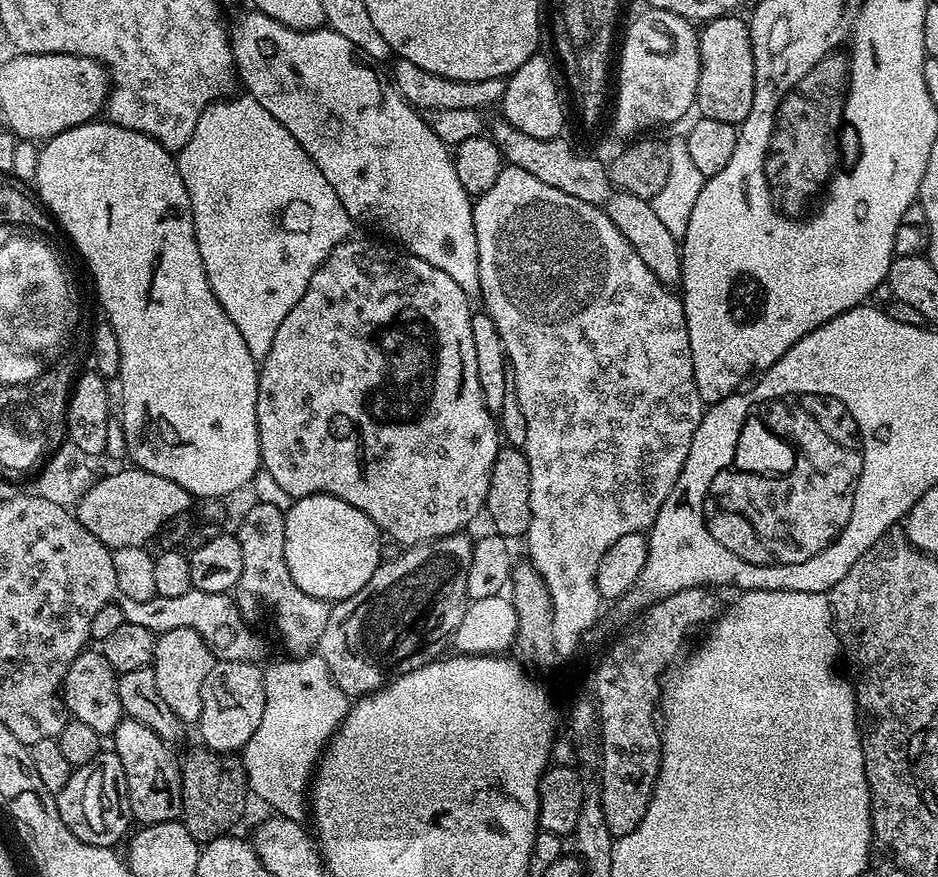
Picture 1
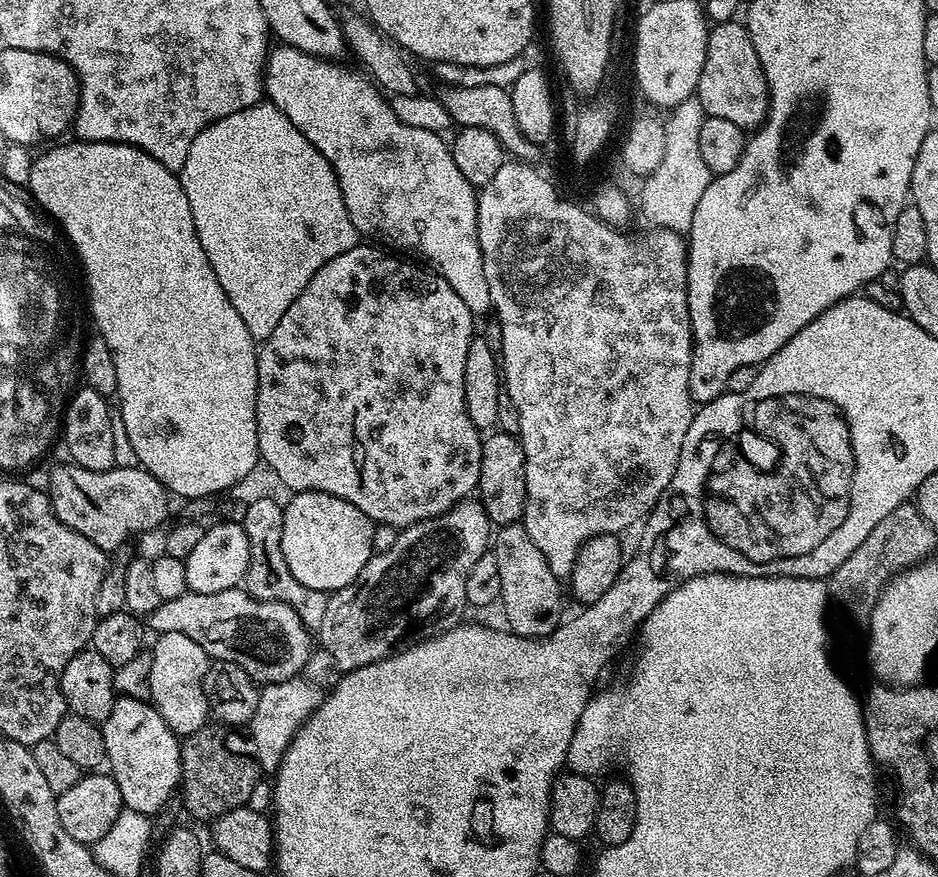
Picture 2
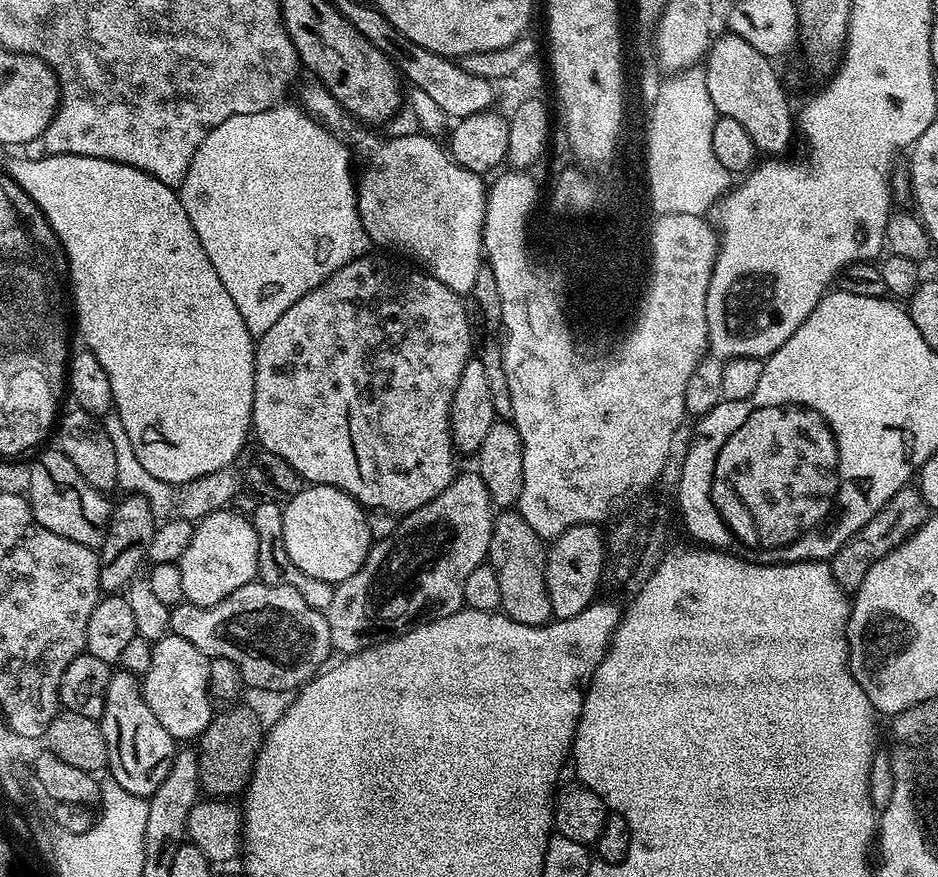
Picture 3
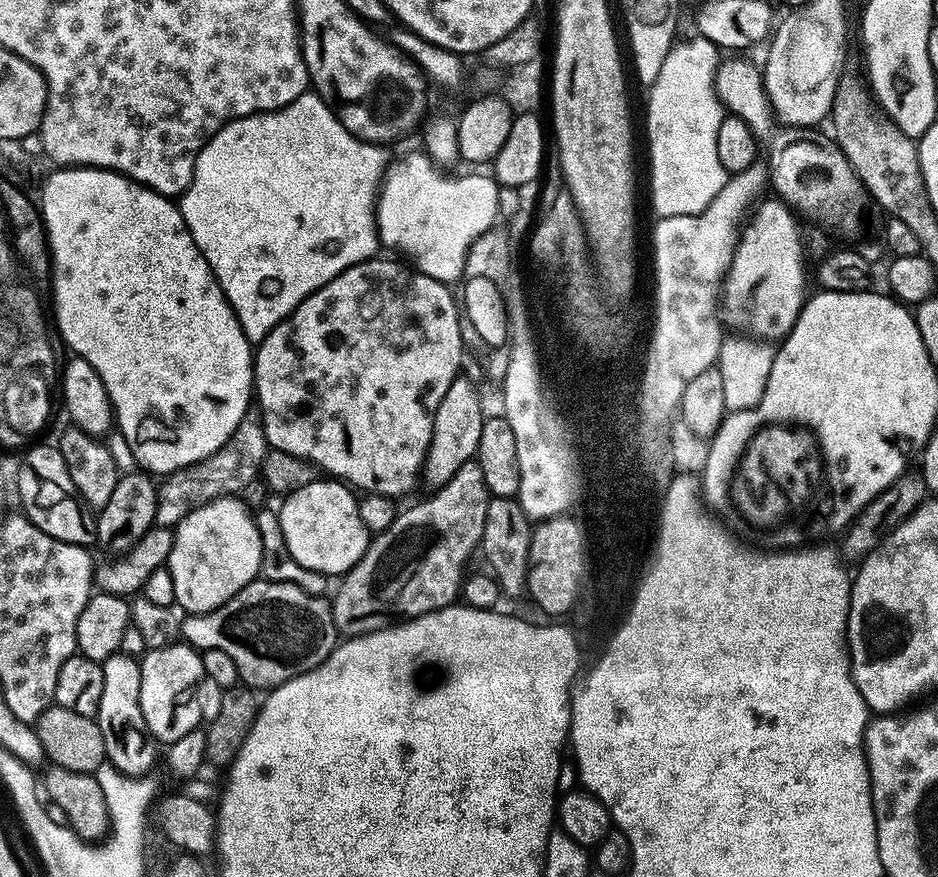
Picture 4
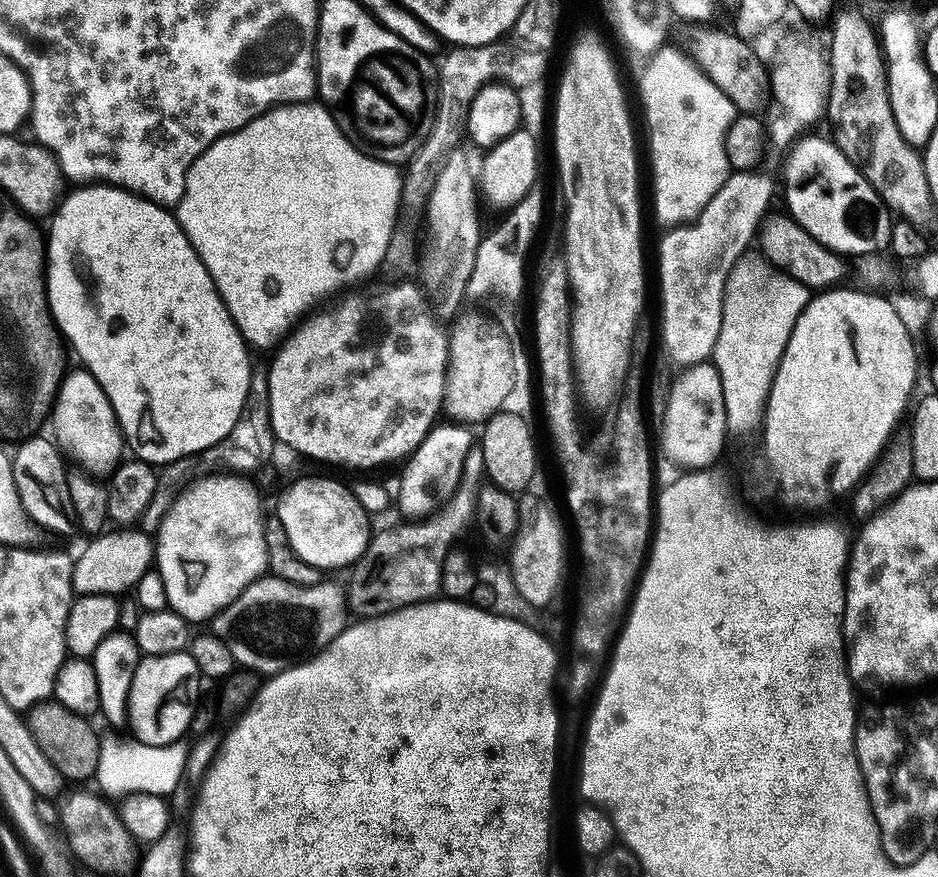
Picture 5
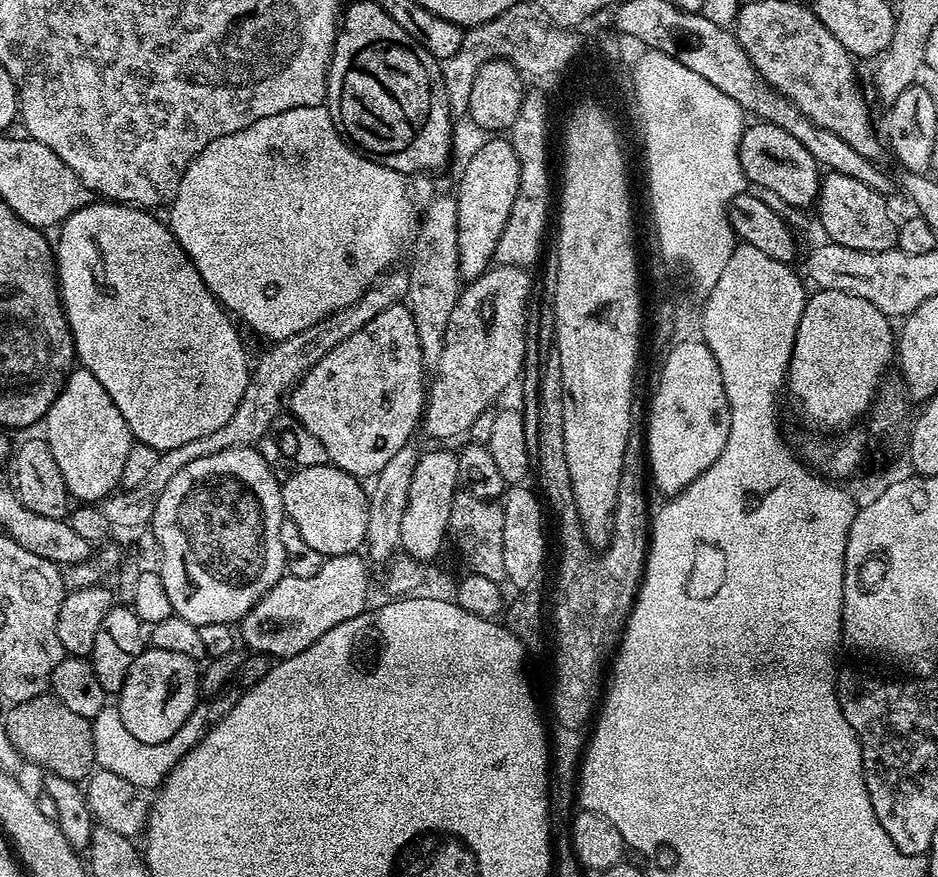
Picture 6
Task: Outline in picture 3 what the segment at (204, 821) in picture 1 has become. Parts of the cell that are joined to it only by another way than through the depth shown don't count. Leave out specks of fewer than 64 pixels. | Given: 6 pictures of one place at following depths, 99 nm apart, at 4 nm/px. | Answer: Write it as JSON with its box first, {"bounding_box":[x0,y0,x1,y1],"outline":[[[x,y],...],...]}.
{"bounding_box":[198,702,266,798],"outline":[[[236,702],[225,712],[217,711],[206,730],[198,737],[198,759],[200,761],[200,787],[212,798],[236,798],[248,786],[248,779],[252,776],[252,763],[260,753],[261,743],[266,735],[265,725],[260,725],[260,716],[252,708],[247,708],[244,702]]]}

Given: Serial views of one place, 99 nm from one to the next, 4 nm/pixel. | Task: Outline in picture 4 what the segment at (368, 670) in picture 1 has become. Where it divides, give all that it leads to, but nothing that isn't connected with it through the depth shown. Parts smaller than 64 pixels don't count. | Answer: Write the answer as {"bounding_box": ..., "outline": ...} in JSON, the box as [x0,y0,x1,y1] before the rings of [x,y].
{"bounding_box":[331,458,490,634],"outline":[[[474,458],[467,460],[460,467],[458,474],[454,474],[454,478],[450,478],[450,482],[446,482],[441,488],[435,489],[431,493],[429,500],[424,500],[421,504],[416,504],[413,508],[405,510],[401,516],[396,516],[392,520],[392,525],[385,532],[380,532],[371,537],[369,546],[362,554],[362,558],[348,572],[343,573],[342,579],[339,581],[340,589],[336,592],[336,597],[331,597],[332,613],[334,614],[334,622],[336,623],[337,633],[340,634],[356,634],[365,627],[364,619],[367,616],[392,616],[388,618],[411,618],[414,616],[425,616],[427,612],[436,612],[440,608],[446,608],[457,603],[458,597],[462,592],[462,581],[465,579],[466,572],[463,572],[464,563],[475,553],[480,546],[482,538],[482,526],[486,526],[486,506],[490,499],[490,493],[486,486],[486,478],[482,478],[482,466]]]}

